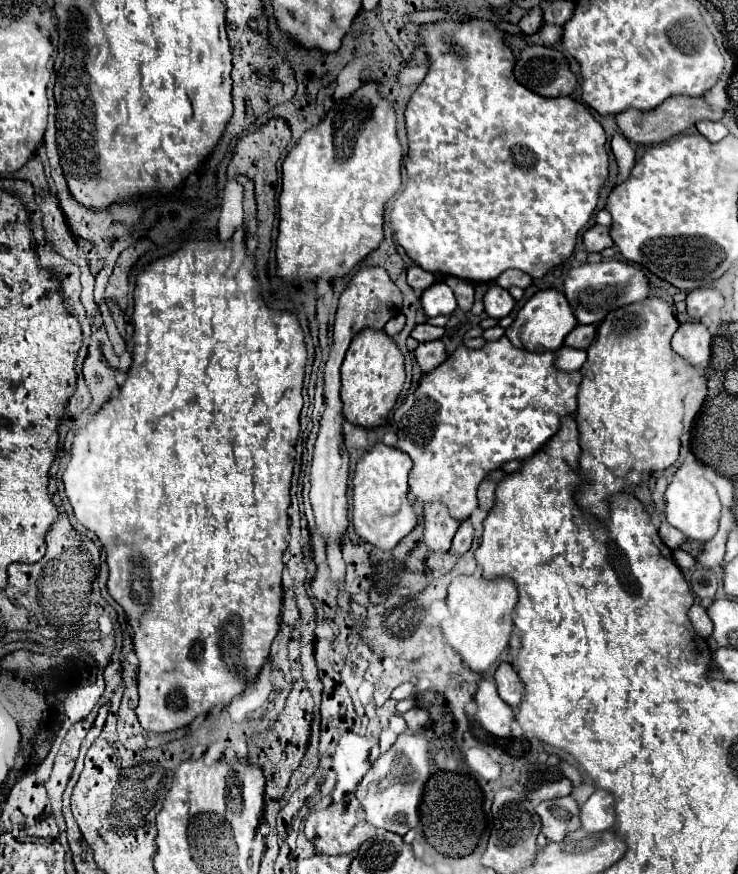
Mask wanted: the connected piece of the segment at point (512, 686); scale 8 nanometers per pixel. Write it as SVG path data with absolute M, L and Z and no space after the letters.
M500 663L500 667L494 673L494 679L496 679L496 685L498 685L500 697L510 707L518 707L520 699L524 695L524 685L522 685L518 673L514 671L514 667L510 663Z

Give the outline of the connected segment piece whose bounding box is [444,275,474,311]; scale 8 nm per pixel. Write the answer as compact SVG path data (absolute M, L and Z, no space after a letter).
M448 275L444 281L446 281L446 283L452 287L452 291L456 293L458 307L460 307L462 311L470 311L470 309L472 309L472 303L474 303L474 287L472 287L472 283L466 281L466 279L452 277L452 275Z

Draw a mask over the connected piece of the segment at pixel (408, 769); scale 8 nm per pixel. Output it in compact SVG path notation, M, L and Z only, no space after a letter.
M404 731L398 741L376 759L356 789L356 797L366 811L366 819L380 829L404 835L420 825L418 807L422 801L424 785L430 777L428 737L422 731Z

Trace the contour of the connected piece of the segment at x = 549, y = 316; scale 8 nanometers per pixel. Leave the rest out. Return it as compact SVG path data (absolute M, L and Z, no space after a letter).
M546 289L546 291L538 291L524 303L524 307L518 311L514 323L506 329L506 337L516 347L522 347L528 351L556 351L556 349L560 349L560 345L564 343L564 337L574 327L576 327L576 317L564 297L564 293L560 293L556 289Z

